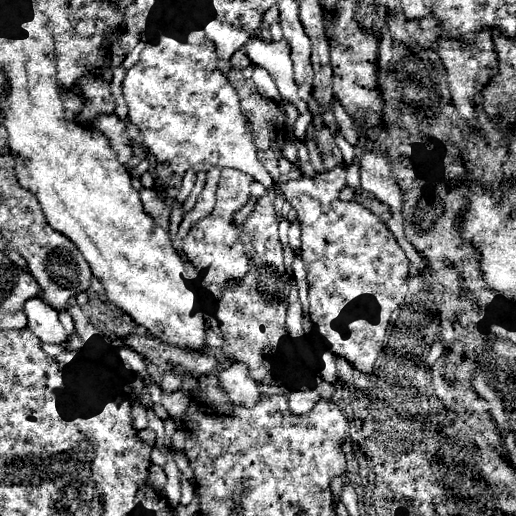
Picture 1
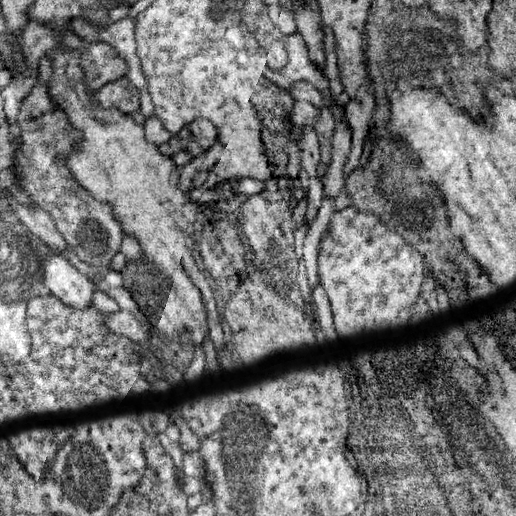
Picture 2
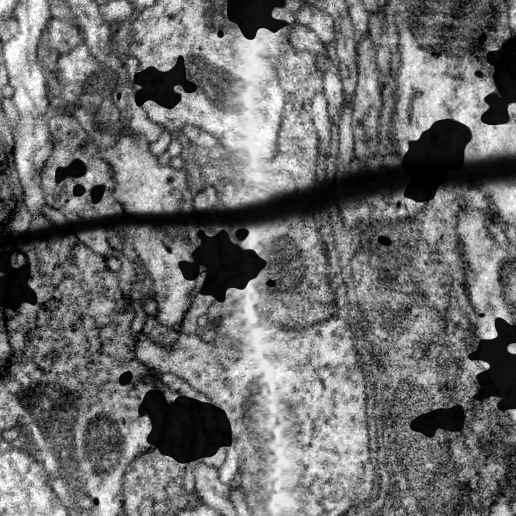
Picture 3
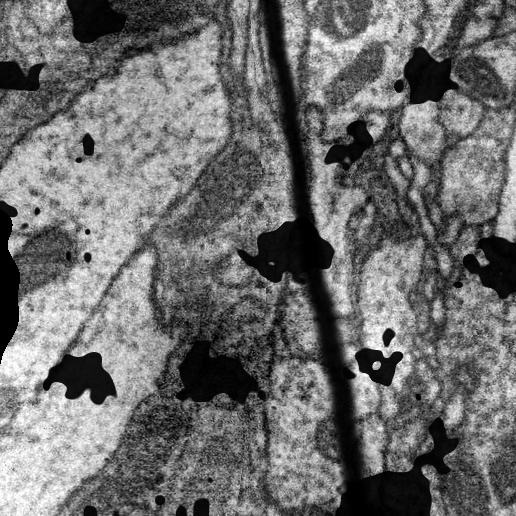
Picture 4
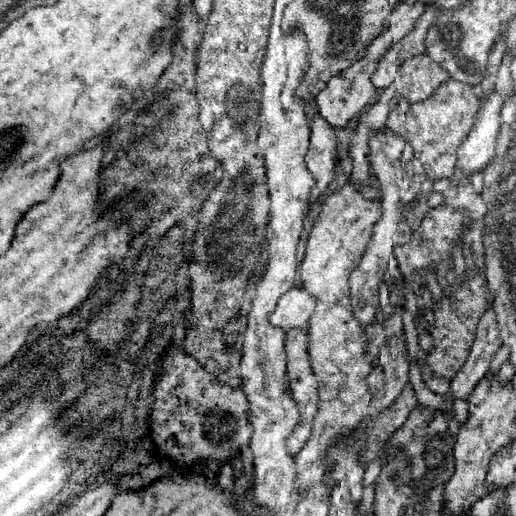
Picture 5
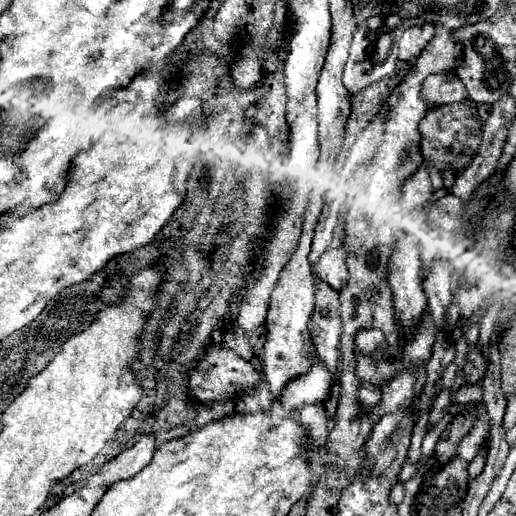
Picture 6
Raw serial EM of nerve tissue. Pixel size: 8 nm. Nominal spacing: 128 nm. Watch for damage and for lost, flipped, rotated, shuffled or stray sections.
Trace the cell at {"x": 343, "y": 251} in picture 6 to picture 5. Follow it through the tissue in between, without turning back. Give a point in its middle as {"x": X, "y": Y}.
{"x": 294, "y": 309}

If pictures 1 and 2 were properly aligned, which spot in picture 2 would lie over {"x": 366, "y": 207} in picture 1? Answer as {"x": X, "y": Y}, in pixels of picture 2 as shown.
{"x": 377, "y": 207}

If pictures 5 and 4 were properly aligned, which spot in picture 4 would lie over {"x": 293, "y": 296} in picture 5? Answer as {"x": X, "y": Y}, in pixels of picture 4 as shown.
{"x": 346, "y": 311}

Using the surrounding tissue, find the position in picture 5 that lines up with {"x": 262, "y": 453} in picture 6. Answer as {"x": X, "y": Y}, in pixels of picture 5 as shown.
{"x": 241, "y": 481}

